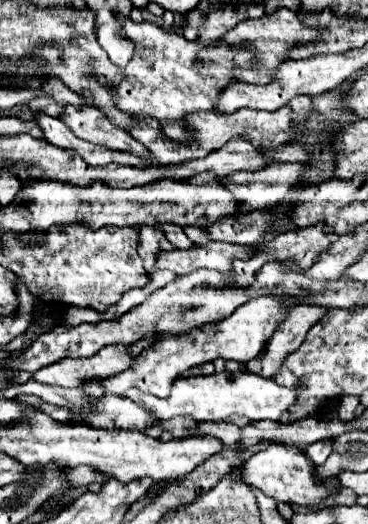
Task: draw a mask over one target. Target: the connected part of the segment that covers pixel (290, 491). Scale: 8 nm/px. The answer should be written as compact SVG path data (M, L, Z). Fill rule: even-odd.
M269 446L267 450L255 454L251 460L247 460L243 466L233 468L231 476L235 480L243 480L247 486L261 490L269 498L277 502L287 502L287 504L307 504L315 506L317 502L323 502L331 492L327 486L321 482L313 480L313 468L315 464L295 446Z

